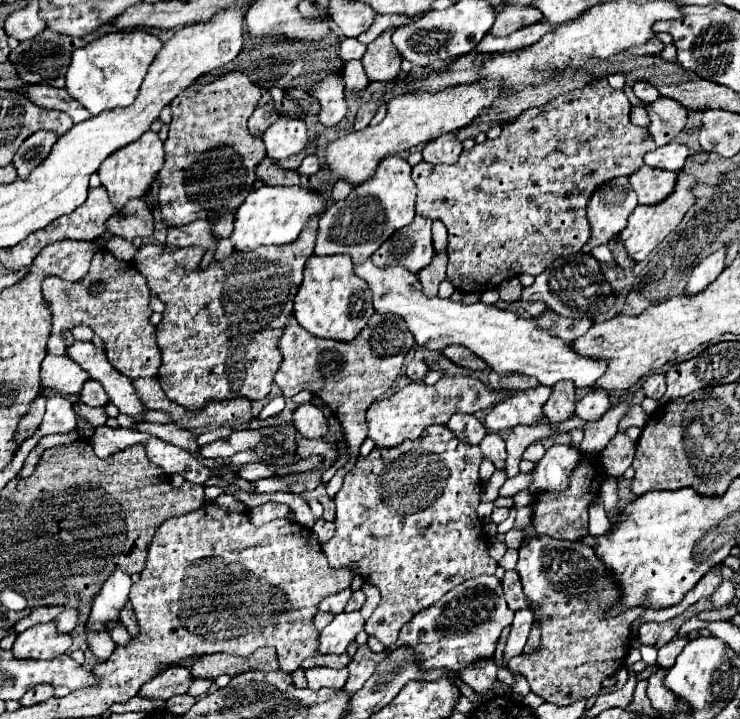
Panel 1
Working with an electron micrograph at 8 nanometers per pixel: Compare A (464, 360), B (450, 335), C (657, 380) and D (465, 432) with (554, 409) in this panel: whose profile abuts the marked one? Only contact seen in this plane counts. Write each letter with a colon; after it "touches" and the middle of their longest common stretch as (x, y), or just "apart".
A: apart
B: touches (565, 380)
C: apart
D: apart

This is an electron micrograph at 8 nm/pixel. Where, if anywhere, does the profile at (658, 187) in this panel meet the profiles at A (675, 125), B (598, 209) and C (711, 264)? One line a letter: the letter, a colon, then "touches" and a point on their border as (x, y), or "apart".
A: apart
B: touches (633, 190)
C: apart

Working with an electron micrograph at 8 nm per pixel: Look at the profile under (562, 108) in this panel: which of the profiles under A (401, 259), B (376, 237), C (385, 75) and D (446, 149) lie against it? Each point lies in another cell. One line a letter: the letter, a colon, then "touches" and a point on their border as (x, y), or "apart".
A: touches (424, 216)
B: touches (417, 190)
C: apart
D: touches (444, 164)

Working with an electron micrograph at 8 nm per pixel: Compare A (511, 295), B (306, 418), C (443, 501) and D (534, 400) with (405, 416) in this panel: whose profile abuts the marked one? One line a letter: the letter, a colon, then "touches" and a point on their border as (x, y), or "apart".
A: apart
B: apart
C: touches (419, 437)
D: touches (501, 399)

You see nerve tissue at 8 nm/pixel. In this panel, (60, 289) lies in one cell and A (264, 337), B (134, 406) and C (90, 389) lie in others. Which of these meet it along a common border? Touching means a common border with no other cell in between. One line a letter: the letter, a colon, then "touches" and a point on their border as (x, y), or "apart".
A: touches (159, 351)
B: touches (114, 367)
C: apart

